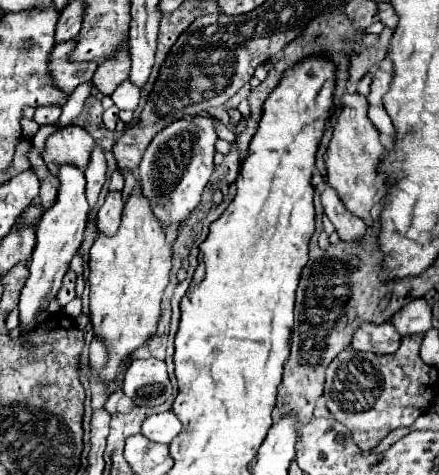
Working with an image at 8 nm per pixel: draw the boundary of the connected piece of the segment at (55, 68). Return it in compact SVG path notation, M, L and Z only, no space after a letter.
M75 40L63 42L55 46L49 54L49 72L51 72L53 84L59 86L59 90L65 94L71 94L79 84L89 82L97 70L93 62L81 62L81 64L69 62L67 54L73 50L73 44Z

